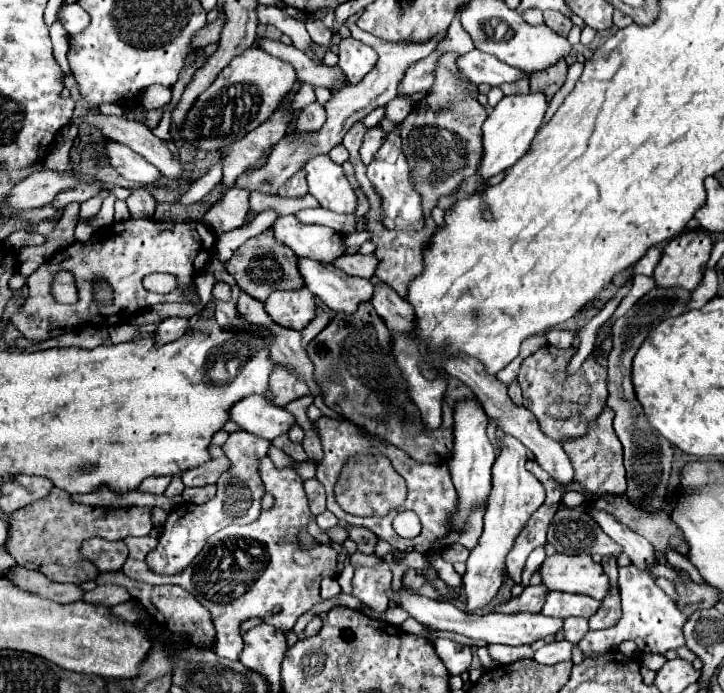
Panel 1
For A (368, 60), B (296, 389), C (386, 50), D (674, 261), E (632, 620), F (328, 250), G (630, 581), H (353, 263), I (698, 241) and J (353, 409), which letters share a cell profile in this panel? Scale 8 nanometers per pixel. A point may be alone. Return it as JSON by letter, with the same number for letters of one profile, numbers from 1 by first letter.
{"A":1,"B":2,"C":3,"D":4,"E":5,"F":6,"G":5,"H":7,"I":4,"J":8}

